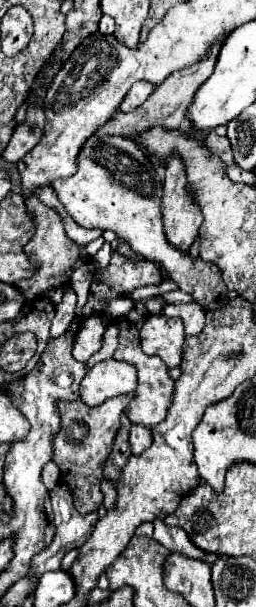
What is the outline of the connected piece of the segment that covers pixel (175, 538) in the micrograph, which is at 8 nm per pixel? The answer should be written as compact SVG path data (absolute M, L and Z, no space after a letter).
M155 519L153 525L155 525L153 539L157 539L157 543L165 545L169 551L177 551L177 553L183 553L183 555L191 555L193 559L203 559L207 563L213 563L217 559L217 555L205 555L205 551L197 549L189 541L189 537L187 537L187 533L183 529L169 527L169 525L165 525L163 519Z

